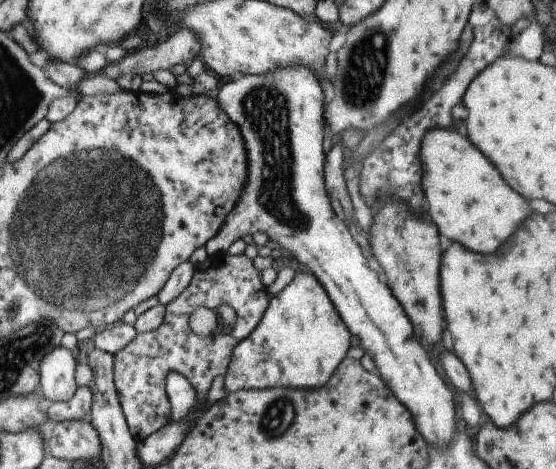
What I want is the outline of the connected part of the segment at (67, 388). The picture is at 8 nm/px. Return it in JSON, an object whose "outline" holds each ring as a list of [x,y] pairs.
{"outline":[[[56,346],[39,359],[37,390],[51,402],[68,401],[77,388],[70,351]]]}

